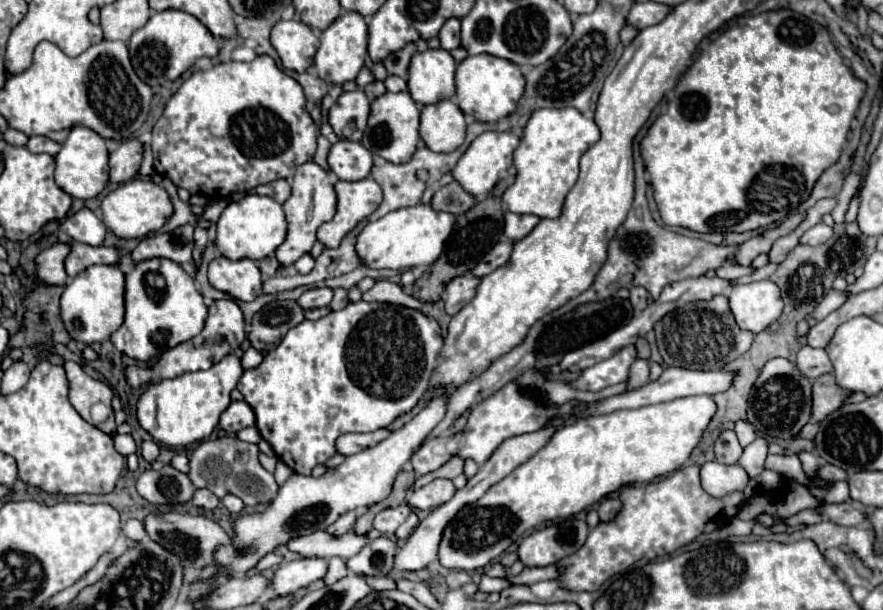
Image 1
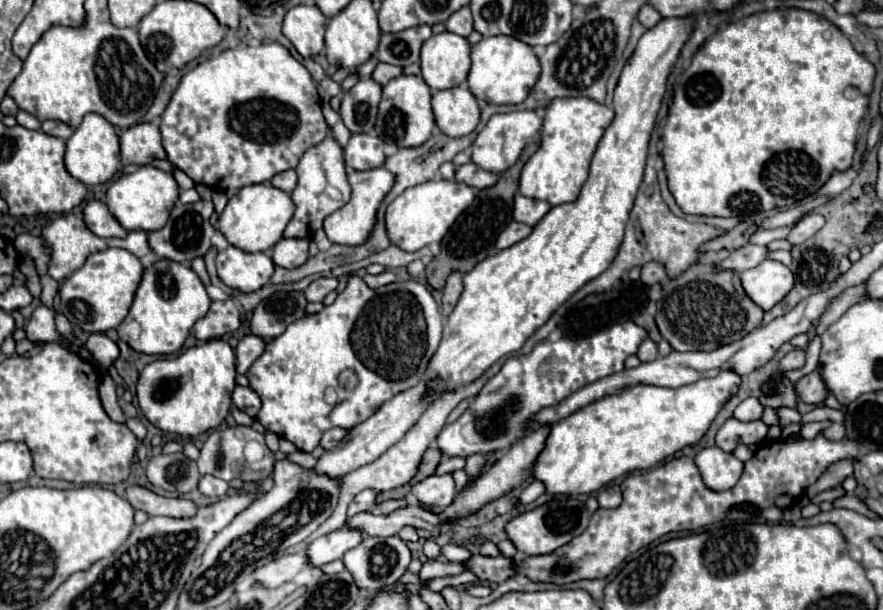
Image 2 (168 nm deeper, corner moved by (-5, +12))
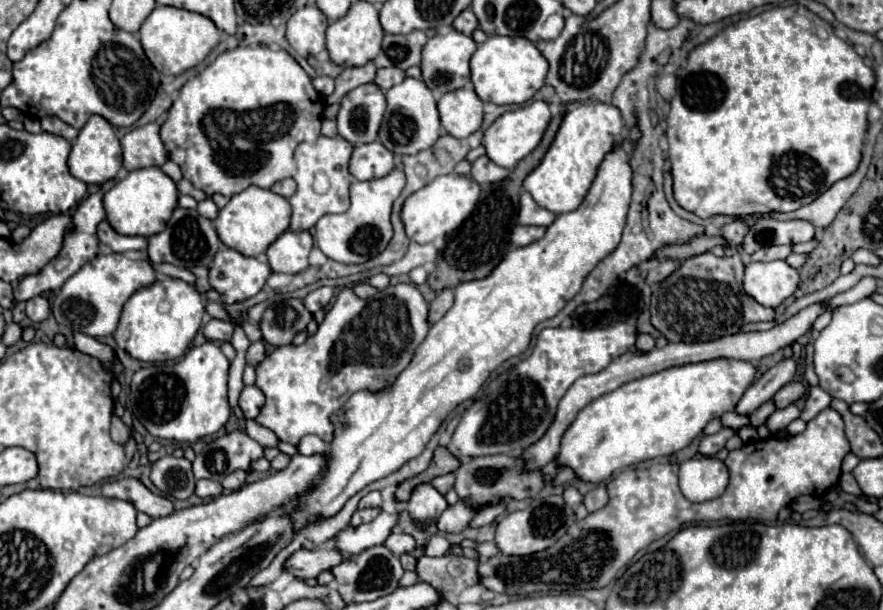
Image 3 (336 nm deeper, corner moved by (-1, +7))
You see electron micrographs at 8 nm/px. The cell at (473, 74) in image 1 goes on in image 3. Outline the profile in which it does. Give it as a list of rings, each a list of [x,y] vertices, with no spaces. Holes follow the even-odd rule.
[[[492,35],[478,45],[470,61],[472,85],[482,101],[492,101],[496,105],[522,105],[534,97],[534,93],[544,85],[548,73],[548,61],[536,49],[536,45],[524,37],[502,37]]]

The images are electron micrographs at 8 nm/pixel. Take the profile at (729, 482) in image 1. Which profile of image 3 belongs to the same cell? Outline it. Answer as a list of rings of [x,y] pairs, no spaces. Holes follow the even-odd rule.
[[[690,459],[680,465],[678,483],[686,499],[702,503],[708,499],[716,499],[724,493],[728,485],[728,469],[718,459]]]

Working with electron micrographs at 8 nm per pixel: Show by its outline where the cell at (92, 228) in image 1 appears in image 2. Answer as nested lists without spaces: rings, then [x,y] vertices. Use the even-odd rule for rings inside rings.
[[[90,200],[84,208],[84,222],[86,222],[88,230],[92,230],[92,234],[96,234],[96,236],[102,236],[102,238],[126,236],[126,230],[120,226],[120,222],[116,222],[116,218],[110,214],[110,210],[104,202]]]

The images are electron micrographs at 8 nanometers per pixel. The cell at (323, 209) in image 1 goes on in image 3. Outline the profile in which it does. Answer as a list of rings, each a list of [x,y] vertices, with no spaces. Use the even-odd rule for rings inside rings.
[[[318,137],[314,143],[300,143],[300,147],[294,153],[296,161],[296,173],[294,181],[298,183],[296,193],[290,197],[292,205],[292,221],[290,229],[310,229],[322,215],[326,213],[344,213],[350,207],[350,171],[348,161],[354,151],[354,145],[348,143],[342,137]]]

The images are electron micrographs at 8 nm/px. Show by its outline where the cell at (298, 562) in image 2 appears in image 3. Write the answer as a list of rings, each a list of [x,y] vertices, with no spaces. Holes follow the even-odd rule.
[[[314,549],[314,551],[296,551],[288,563],[286,571],[294,573],[298,579],[318,577],[318,573],[336,567],[336,563],[342,563],[346,557],[338,549]]]

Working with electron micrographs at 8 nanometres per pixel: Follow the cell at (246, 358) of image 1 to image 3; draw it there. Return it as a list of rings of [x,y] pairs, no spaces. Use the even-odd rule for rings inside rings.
[[[262,341],[252,343],[252,345],[250,345],[250,349],[248,349],[248,353],[246,353],[246,361],[248,361],[248,365],[256,367],[256,365],[258,365],[258,363],[260,363],[264,357],[266,357],[264,343],[262,343]]]

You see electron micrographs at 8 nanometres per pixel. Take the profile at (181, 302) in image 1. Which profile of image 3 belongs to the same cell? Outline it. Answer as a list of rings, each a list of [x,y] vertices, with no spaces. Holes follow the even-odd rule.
[[[164,279],[134,293],[128,299],[120,317],[120,325],[114,333],[114,339],[118,341],[118,347],[126,349],[138,361],[146,363],[172,361],[188,351],[192,339],[196,337],[202,325],[202,317],[204,317],[204,303],[200,293],[184,281]]]

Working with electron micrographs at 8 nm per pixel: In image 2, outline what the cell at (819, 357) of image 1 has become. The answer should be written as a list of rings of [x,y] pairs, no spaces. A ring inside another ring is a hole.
[[[792,350],[782,358],[780,370],[788,372],[788,370],[794,370],[794,368],[802,368],[804,362],[806,362],[806,352],[804,350]]]

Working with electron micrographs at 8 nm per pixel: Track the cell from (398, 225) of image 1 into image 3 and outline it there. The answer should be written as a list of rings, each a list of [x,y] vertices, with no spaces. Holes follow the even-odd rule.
[[[440,175],[414,195],[410,195],[402,207],[402,221],[406,235],[416,243],[430,243],[440,235],[446,235],[460,227],[460,223],[474,211],[480,197],[480,185],[468,175]]]

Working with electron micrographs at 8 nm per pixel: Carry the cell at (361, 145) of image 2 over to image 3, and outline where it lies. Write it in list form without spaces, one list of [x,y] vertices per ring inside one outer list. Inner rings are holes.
[[[380,143],[356,145],[350,159],[350,173],[358,181],[370,181],[388,175],[394,169],[394,155]]]

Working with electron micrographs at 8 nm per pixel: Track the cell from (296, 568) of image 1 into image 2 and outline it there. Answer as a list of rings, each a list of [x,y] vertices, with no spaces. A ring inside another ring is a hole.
[[[344,528],[344,530],[334,530],[322,538],[316,538],[308,548],[308,562],[312,566],[324,566],[326,562],[338,560],[342,558],[350,548],[358,546],[362,542],[362,534],[358,530],[352,528]]]

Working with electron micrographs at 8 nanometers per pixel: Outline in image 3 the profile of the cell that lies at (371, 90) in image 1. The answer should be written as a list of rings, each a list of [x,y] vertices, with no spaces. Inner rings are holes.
[[[392,65],[392,67],[378,69],[374,83],[376,83],[376,85],[382,89],[382,91],[388,91],[390,87],[394,87],[394,85],[402,83],[404,79],[406,79],[406,73],[404,73],[402,69],[398,69],[396,65]]]

